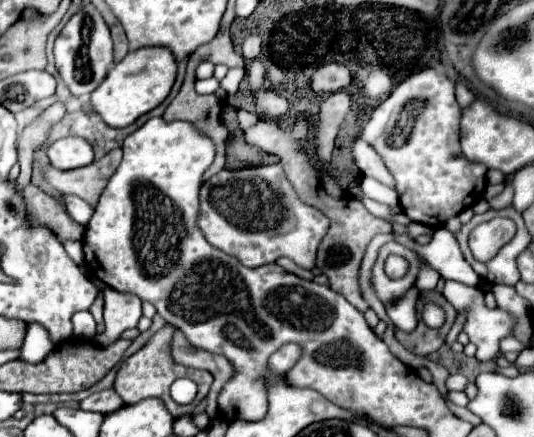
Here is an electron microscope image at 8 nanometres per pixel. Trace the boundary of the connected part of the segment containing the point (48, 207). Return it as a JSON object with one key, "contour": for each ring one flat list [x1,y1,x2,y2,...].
{"contour":[[26,186,24,198,26,198,26,204,28,204,30,212,34,214,34,218,40,224,48,226,58,238,62,238,62,240,66,240,66,238,80,240,82,238,82,226,76,224,54,198,40,192,36,186]]}

